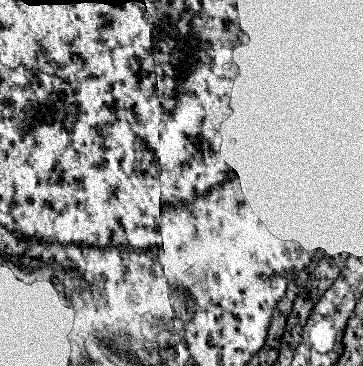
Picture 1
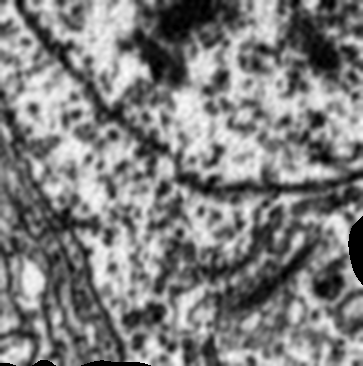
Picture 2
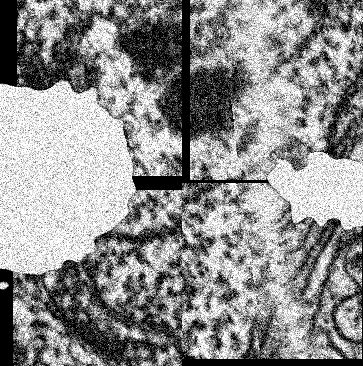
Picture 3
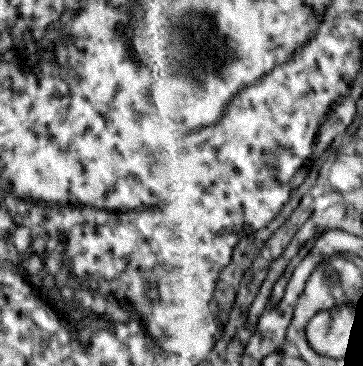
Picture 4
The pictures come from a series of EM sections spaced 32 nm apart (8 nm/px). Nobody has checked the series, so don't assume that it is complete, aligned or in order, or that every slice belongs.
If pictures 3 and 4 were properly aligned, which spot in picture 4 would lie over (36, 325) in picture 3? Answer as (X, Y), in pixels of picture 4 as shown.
(3, 285)

